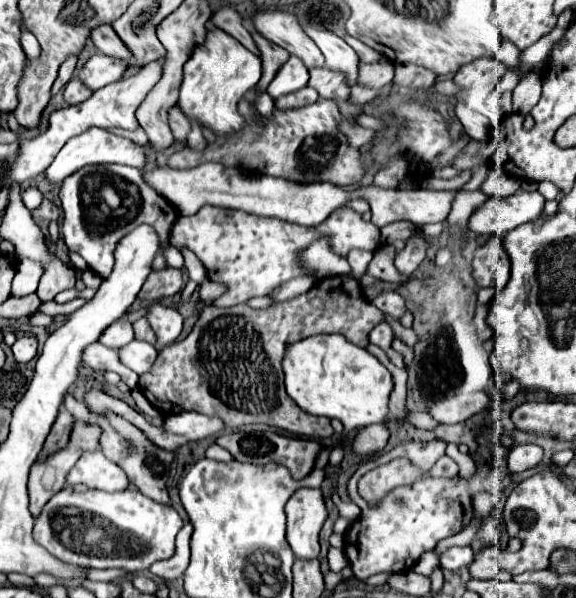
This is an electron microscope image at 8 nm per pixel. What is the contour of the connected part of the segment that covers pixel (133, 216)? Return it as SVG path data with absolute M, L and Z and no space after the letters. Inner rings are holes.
M111 164L111 166L83 166L79 172L71 174L61 184L61 208L63 208L63 236L69 250L83 256L93 272L97 272L101 278L107 278L113 270L113 250L119 238L131 232L131 228L137 228L139 224L151 224L157 232L163 244L169 242L169 230L177 218L173 206L155 190L151 190L143 178L141 172L131 166ZM95 180L107 180L109 186L115 188L115 192L121 196L121 204L117 208L109 208L105 200L101 198L101 192L95 188Z

